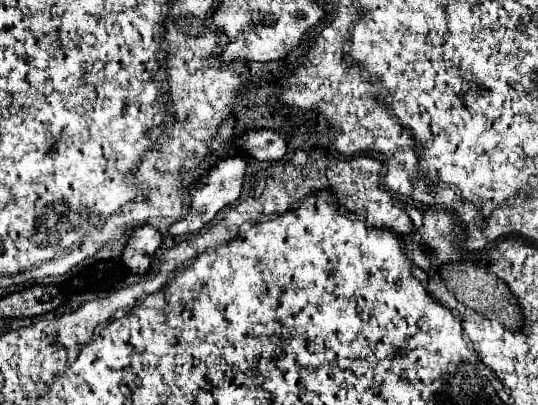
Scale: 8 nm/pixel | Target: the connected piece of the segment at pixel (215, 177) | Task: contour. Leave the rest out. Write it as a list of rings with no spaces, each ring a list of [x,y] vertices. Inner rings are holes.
[[[231,157],[231,159],[219,161],[207,175],[199,177],[195,187],[189,191],[189,197],[191,197],[190,213],[185,219],[173,223],[168,228],[168,232],[173,236],[178,236],[198,231],[204,227],[205,223],[211,222],[221,209],[234,204],[241,193],[241,181],[245,177],[245,167],[247,167],[247,163],[243,157]]]

